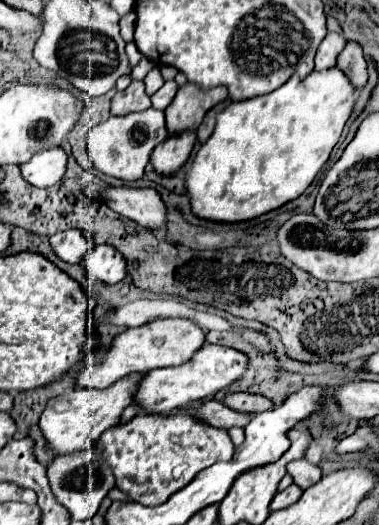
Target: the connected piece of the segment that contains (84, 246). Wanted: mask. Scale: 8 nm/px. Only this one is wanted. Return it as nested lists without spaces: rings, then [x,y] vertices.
[[[73,228],[73,230],[63,230],[63,232],[57,232],[51,236],[51,248],[55,250],[55,254],[59,258],[63,258],[65,262],[81,262],[91,246],[87,234],[79,228]]]

